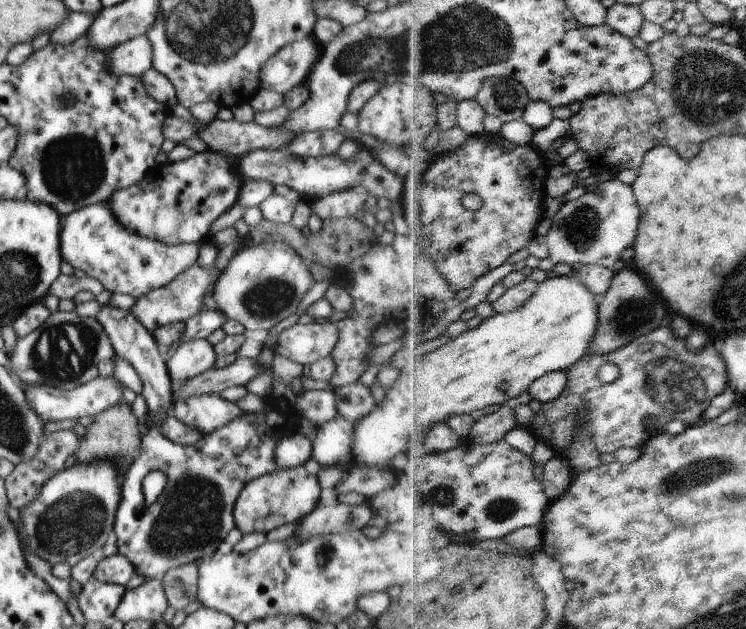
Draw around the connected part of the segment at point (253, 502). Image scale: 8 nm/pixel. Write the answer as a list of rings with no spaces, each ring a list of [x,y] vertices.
[[[304,465],[291,469],[278,469],[273,473],[255,478],[246,483],[235,502],[233,515],[237,528],[243,534],[262,532],[292,524],[310,514],[319,504],[321,484],[316,475],[308,473]]]

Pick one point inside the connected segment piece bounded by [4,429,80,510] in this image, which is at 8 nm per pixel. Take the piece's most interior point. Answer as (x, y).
(22, 485)

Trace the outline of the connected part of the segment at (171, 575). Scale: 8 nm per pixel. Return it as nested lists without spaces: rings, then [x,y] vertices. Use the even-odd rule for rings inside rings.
[[[191,562],[170,569],[160,580],[163,584],[169,606],[176,610],[184,609],[197,599],[197,562]]]

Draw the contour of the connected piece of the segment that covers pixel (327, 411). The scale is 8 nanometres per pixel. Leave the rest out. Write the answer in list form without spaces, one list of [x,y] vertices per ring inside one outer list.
[[[305,390],[296,396],[296,412],[314,424],[322,424],[338,416],[335,396],[328,390]]]

